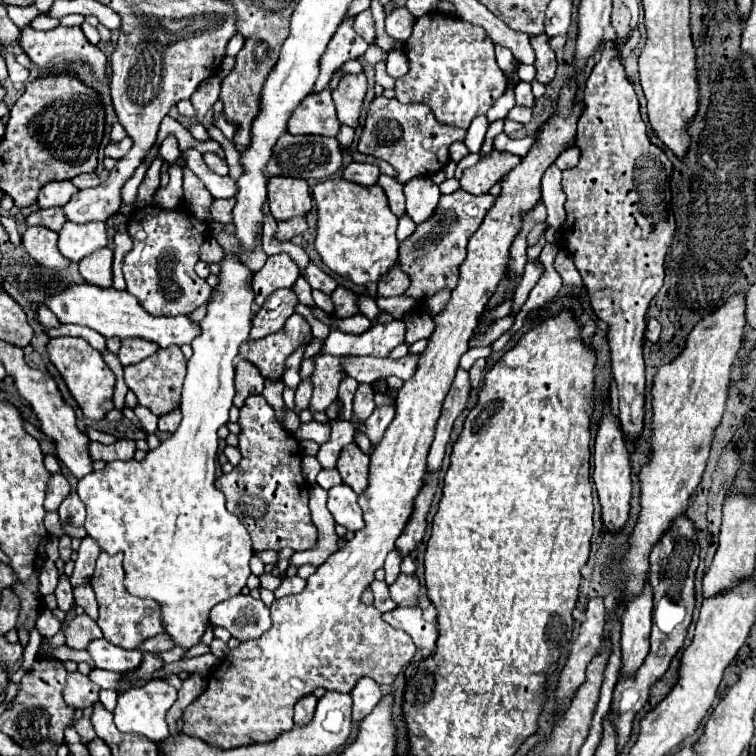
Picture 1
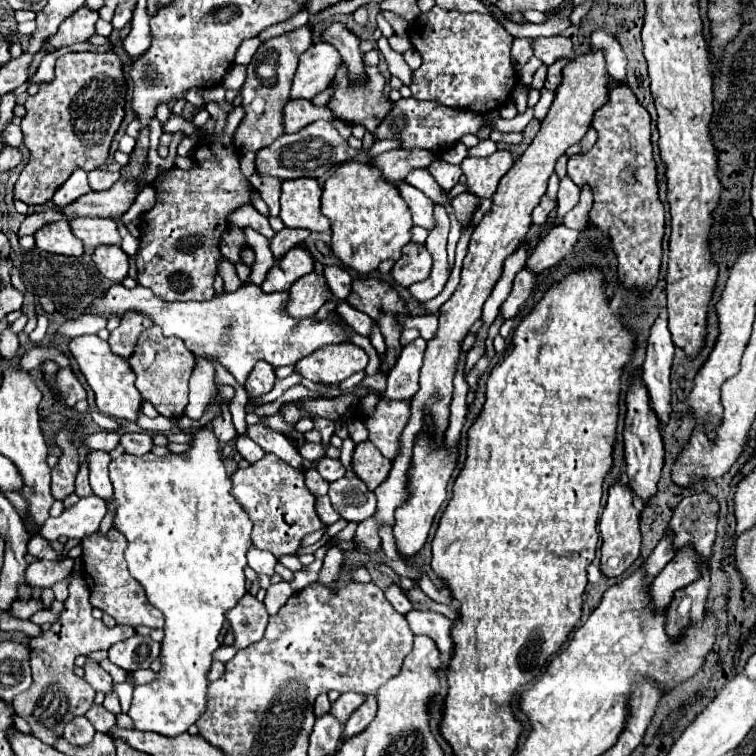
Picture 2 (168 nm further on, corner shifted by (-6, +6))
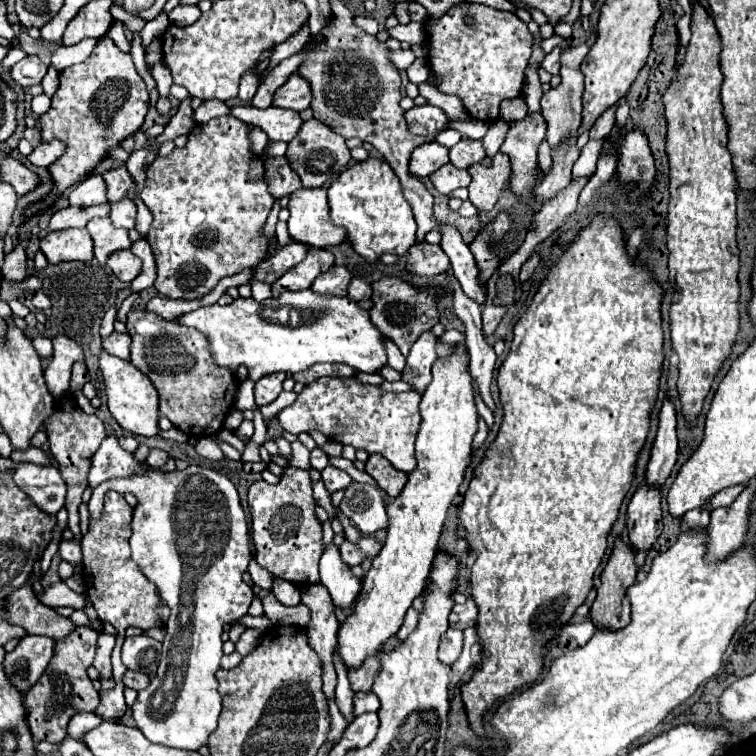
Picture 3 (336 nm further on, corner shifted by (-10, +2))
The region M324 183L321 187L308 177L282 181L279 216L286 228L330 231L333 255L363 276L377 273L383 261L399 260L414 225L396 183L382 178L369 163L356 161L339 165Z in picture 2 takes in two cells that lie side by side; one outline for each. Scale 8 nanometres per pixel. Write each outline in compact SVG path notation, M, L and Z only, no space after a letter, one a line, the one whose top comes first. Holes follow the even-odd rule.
M356 161L339 165L324 183L321 212L330 220L333 255L363 276L377 273L383 261L399 260L402 248L411 241L410 230L414 225L396 183L382 178L369 163Z
M308 177L283 180L280 219L286 228L330 231L330 220L321 212L322 187Z

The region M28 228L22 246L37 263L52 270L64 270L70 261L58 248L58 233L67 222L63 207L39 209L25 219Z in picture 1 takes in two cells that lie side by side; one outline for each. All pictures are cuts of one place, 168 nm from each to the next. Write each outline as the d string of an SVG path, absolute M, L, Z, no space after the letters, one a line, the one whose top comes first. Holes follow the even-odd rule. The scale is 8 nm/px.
M63 207L39 209L27 216L25 222L28 226L41 226L59 233L62 226L67 222Z
M28 226L22 236L22 246L37 263L52 270L64 270L70 261L58 248L58 233L41 226Z

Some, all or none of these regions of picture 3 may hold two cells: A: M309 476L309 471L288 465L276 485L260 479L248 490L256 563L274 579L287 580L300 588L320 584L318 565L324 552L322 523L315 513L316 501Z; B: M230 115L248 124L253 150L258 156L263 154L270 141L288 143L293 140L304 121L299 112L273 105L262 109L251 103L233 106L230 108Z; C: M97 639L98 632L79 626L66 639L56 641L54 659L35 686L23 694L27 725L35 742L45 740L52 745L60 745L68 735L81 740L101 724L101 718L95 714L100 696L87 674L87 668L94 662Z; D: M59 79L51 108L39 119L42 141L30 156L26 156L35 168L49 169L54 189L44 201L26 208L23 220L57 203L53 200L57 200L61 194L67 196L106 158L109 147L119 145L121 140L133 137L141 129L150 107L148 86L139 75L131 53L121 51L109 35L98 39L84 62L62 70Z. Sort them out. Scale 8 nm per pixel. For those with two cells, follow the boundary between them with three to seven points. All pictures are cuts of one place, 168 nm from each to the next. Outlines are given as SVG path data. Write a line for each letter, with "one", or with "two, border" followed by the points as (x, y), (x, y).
A: one
B: two, border (248, 125), (257, 126), (269, 141)
C: two, border (94, 713), (87, 710), (77, 711), (68, 720), (68, 734)
D: two, border (42, 141), (57, 138), (66, 144), (65, 151), (47, 167)

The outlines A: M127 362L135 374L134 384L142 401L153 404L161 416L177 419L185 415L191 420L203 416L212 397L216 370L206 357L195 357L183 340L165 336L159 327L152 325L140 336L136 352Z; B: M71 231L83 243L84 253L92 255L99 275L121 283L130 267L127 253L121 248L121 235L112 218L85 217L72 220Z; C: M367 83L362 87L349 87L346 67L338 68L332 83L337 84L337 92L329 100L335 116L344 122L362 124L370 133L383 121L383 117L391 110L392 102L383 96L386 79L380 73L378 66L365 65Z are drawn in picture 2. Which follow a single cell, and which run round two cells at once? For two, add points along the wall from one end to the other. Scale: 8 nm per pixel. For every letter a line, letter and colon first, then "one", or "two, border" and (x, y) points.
A: two, border (196, 357), (187, 380), (187, 402), (183, 411), (184, 414)
B: two, border (119, 245), (102, 244), (92, 254)
C: one

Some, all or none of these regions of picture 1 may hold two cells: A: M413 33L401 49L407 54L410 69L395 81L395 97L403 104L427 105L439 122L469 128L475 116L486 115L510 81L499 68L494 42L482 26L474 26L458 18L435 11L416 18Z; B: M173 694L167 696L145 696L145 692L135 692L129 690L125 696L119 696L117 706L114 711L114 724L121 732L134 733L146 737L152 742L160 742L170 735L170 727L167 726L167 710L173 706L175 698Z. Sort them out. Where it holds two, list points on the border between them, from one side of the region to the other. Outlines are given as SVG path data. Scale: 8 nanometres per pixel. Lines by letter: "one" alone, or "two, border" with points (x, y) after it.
A: one
B: one

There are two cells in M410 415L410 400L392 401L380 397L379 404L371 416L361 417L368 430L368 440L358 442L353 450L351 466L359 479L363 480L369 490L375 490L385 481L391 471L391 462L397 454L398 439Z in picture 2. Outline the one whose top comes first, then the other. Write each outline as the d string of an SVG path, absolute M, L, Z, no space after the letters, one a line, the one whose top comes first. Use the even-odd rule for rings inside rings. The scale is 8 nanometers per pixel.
M380 397L374 414L361 417L363 424L365 424L368 430L368 440L383 456L391 461L393 461L393 457L397 454L399 435L403 431L405 424L407 424L409 415L410 400L392 401L384 400L383 397Z
M369 440L358 442L354 449L351 458L353 472L369 490L375 490L387 478L392 461L383 456Z

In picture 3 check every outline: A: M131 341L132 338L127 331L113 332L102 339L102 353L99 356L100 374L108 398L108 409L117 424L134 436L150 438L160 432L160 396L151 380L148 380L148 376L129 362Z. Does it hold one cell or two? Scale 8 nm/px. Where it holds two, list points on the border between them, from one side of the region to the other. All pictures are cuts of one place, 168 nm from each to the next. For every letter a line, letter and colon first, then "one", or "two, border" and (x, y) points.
A: two, border (102, 351), (104, 350), (120, 359), (128, 361)

